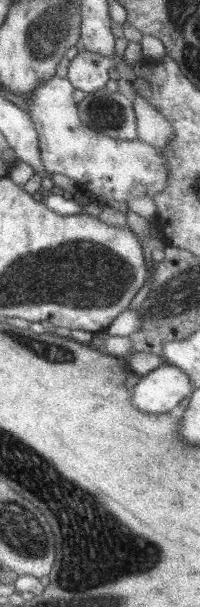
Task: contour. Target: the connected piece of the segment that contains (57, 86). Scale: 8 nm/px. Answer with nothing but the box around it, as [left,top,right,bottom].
[27,76,170,207]

